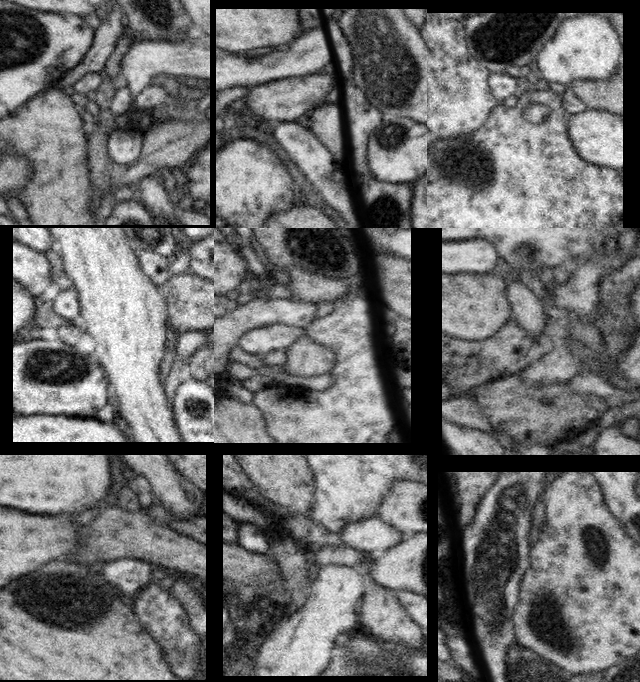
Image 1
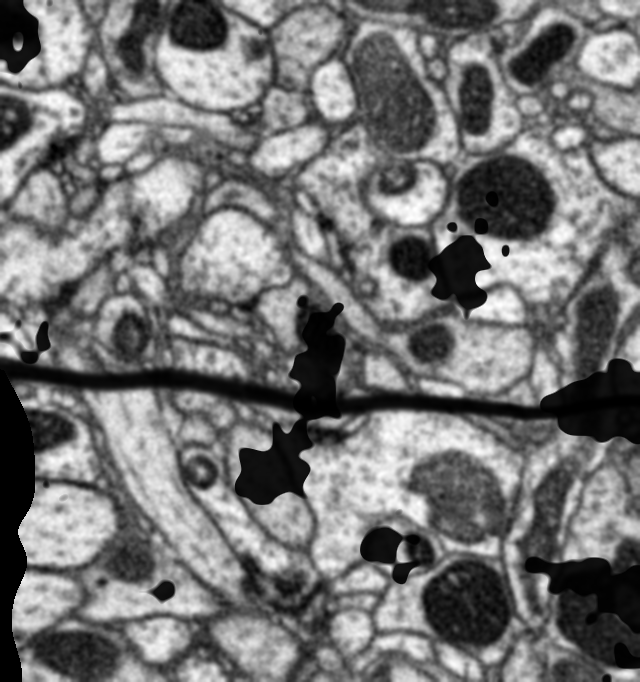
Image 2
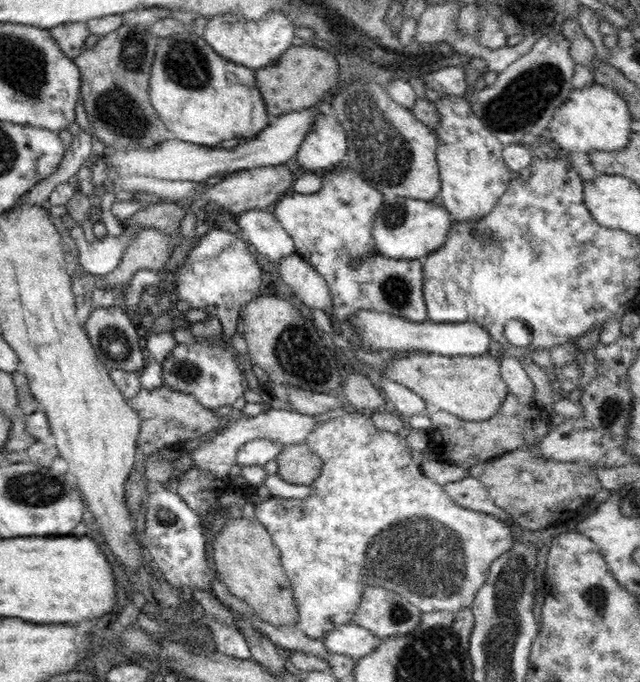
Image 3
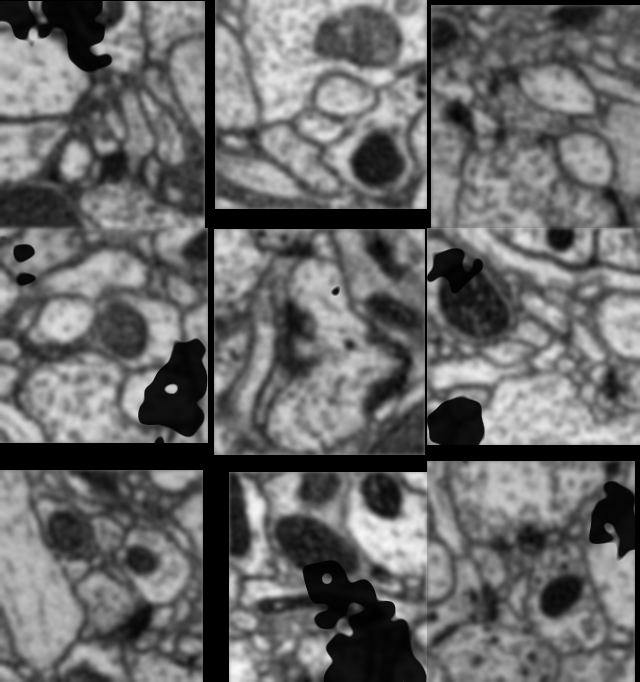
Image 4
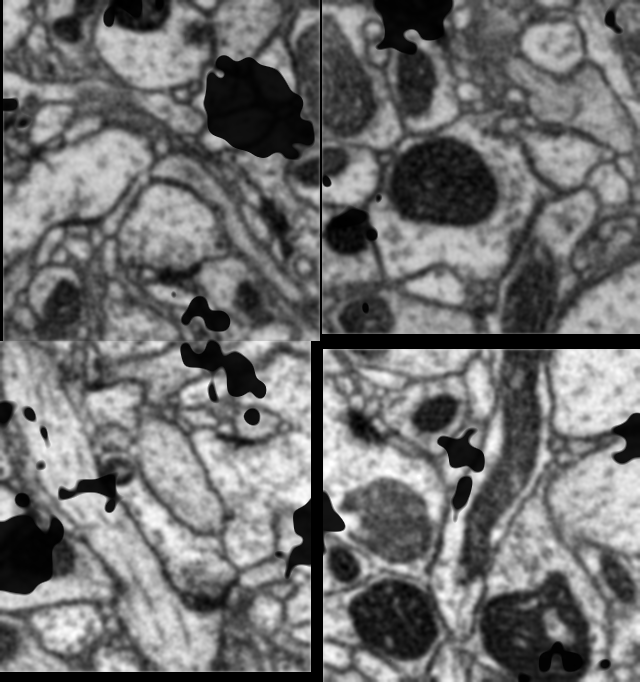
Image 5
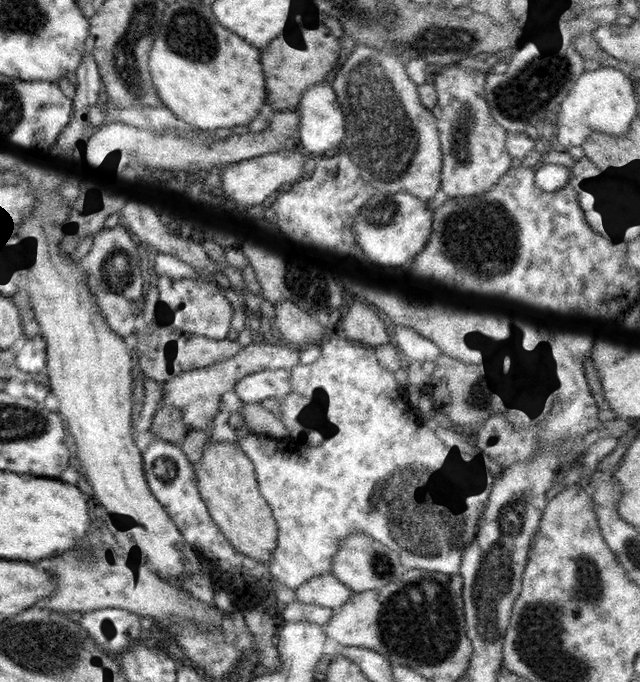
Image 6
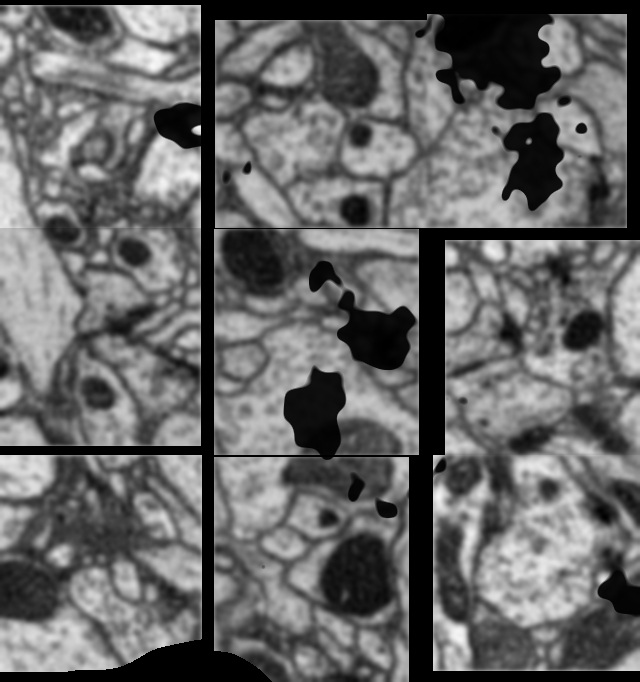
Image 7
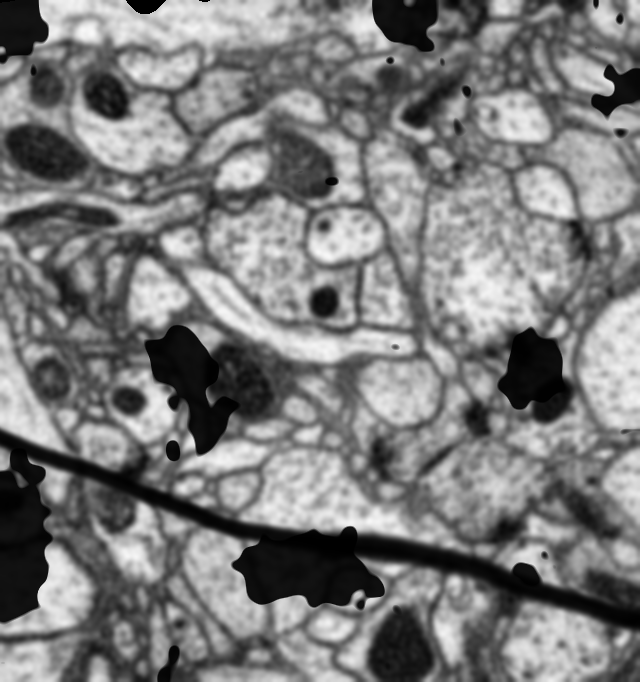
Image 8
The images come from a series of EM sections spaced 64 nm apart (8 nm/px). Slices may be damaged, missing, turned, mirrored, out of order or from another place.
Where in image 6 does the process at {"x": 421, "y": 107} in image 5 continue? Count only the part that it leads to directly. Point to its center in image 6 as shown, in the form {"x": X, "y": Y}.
{"x": 475, "y": 151}

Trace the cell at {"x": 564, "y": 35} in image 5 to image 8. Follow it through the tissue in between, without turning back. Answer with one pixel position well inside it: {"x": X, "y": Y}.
{"x": 519, "y": 118}

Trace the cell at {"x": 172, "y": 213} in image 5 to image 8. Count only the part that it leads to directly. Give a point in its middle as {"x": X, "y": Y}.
{"x": 154, "y": 295}

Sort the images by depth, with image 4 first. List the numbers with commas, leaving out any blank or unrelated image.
4, 8, 7, 3, 1, 6, 2, 5

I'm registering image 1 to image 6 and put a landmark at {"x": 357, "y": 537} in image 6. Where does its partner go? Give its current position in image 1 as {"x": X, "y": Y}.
{"x": 402, "y": 479}

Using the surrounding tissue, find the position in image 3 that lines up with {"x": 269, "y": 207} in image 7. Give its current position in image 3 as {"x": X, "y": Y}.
{"x": 308, "y": 291}

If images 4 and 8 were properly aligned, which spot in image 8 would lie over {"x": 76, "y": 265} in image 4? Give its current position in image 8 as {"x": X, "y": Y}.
{"x": 255, "y": 111}

